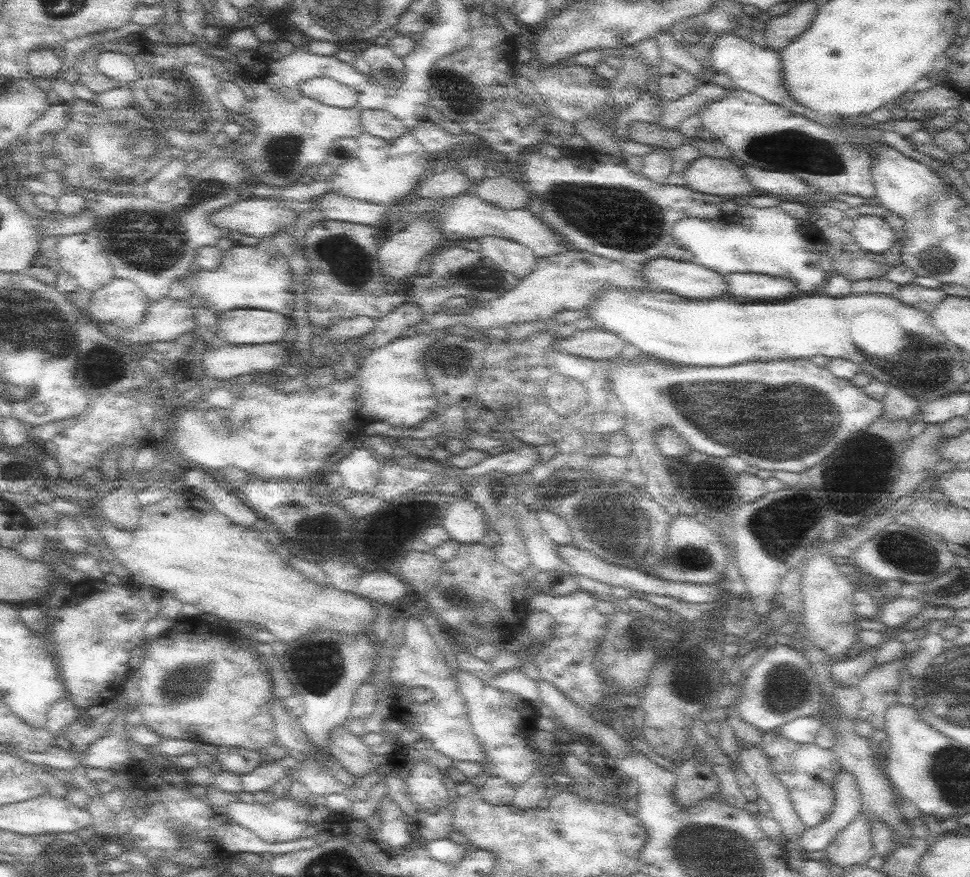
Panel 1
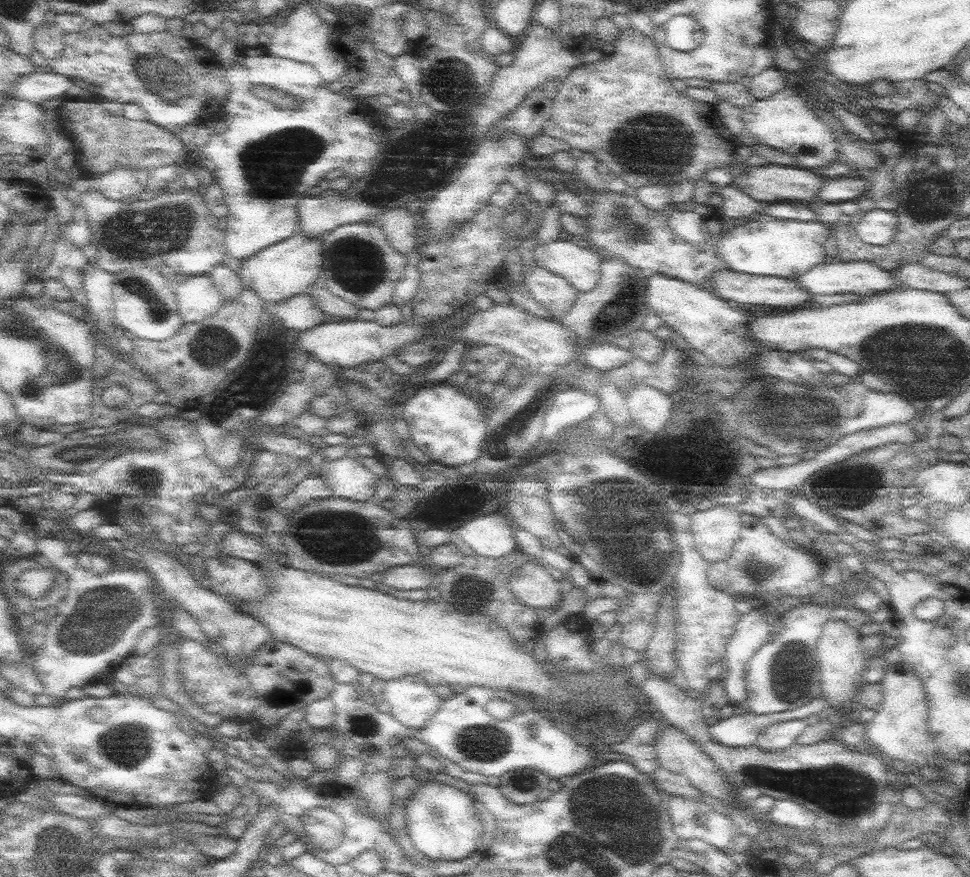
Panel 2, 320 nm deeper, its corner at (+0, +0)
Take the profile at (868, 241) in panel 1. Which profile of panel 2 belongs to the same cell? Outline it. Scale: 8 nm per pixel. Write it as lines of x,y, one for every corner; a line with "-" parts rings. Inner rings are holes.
874,208
856,225
857,235
869,245
884,246
892,242
899,229
899,216
895,210

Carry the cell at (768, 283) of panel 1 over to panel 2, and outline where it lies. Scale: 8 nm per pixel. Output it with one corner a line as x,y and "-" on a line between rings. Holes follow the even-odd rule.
859,260
852,262
836,262
825,261
816,265
806,274
797,277
797,281
808,289
810,294
840,294
840,292
856,292
860,296
870,296
870,294
880,294
880,292
888,292
888,290
898,289
899,282
893,275
893,271
882,268
879,264

